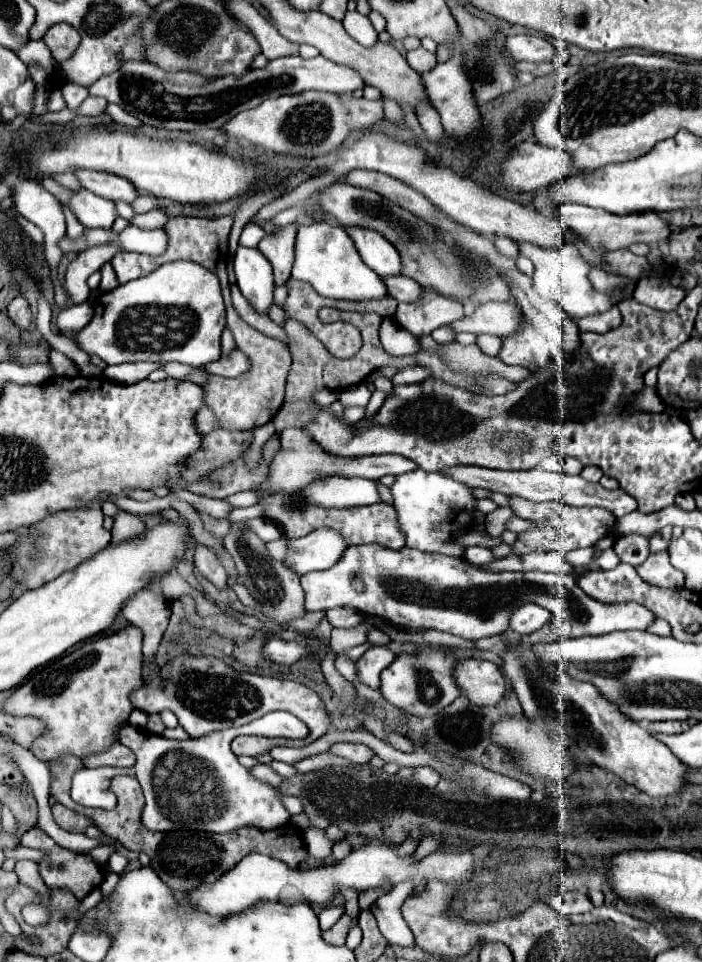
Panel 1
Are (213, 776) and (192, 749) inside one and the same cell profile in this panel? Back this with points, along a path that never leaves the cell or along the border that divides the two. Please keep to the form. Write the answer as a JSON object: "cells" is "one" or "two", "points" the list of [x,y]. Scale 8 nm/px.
{"cells":"one","points":[[219,775],[220,761]]}

